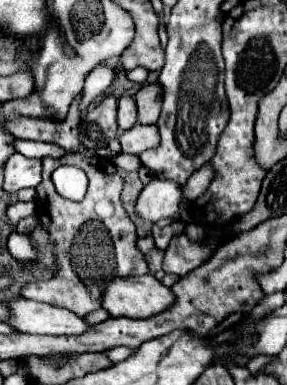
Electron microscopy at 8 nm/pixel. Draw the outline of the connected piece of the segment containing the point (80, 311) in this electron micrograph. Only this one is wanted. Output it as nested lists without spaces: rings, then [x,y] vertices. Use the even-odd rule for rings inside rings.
[[[65,155],[63,159],[43,159],[43,181],[37,186],[38,197],[45,196],[46,211],[51,223],[47,223],[47,231],[53,241],[55,257],[57,257],[57,273],[49,281],[33,281],[21,287],[19,295],[27,299],[37,299],[55,307],[65,307],[79,317],[101,307],[101,291],[115,277],[129,275],[145,275],[147,263],[143,253],[137,249],[137,233],[135,225],[125,213],[121,205],[121,189],[123,177],[113,161],[101,157],[85,157],[85,155]],[[57,165],[77,165],[87,171],[89,187],[85,199],[75,203],[61,197],[51,181],[51,173]]]

